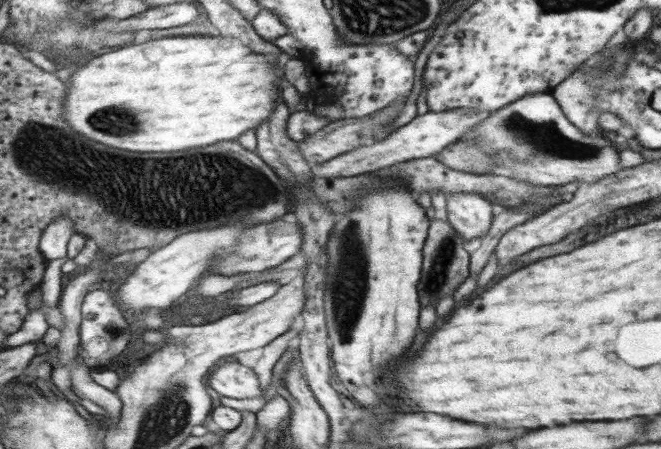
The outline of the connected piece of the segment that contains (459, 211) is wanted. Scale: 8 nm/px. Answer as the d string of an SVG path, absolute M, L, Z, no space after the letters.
M451 192L446 198L446 220L465 241L487 234L492 224L491 202L473 192Z

